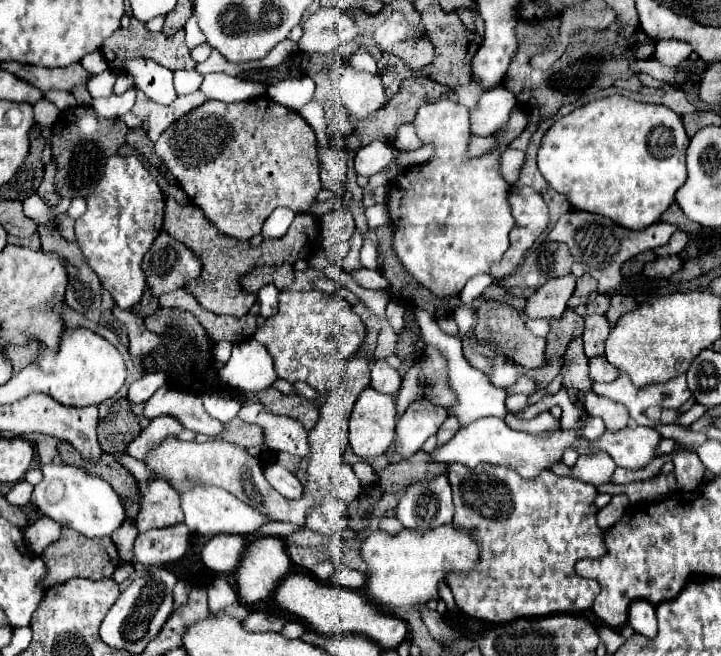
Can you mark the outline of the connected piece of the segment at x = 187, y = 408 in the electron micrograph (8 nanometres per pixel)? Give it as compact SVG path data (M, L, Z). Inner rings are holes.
M162 386L152 394L152 398L146 402L144 414L150 420L162 414L178 416L184 428L194 430L196 434L206 434L210 438L218 438L224 432L224 424L204 410L200 396L184 394L170 386Z

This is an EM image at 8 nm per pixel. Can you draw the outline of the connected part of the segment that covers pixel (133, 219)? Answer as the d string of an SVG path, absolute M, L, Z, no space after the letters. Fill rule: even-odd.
M112 156L106 160L106 172L86 202L86 212L76 220L78 244L114 302L122 310L132 308L146 288L142 258L162 230L164 196L154 176L136 156Z

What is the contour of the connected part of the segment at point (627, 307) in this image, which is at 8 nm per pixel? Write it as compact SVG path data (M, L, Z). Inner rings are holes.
M624 294L612 296L612 304L610 304L608 312L606 312L606 318L610 320L610 326L612 326L614 322L618 322L618 318L620 318L622 314L634 310L636 306L638 306L638 304L636 304L636 300L634 300L632 296L624 296Z

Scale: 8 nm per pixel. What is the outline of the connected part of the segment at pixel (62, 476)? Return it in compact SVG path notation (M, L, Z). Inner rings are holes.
M46 464L40 470L44 478L34 486L32 504L54 522L68 526L88 538L110 538L126 520L126 510L106 480L68 464Z

